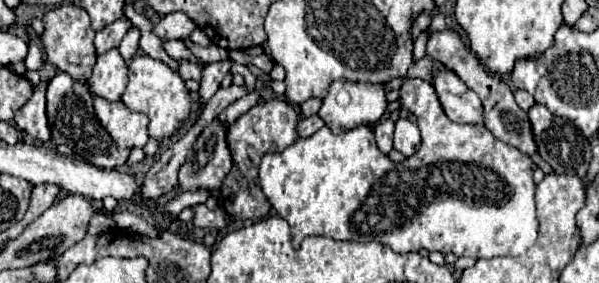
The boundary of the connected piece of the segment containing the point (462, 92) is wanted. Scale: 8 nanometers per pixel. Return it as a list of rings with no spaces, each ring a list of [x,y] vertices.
[[[435,70],[431,86],[437,90],[443,112],[459,124],[481,124],[483,108],[479,96],[451,70]]]

